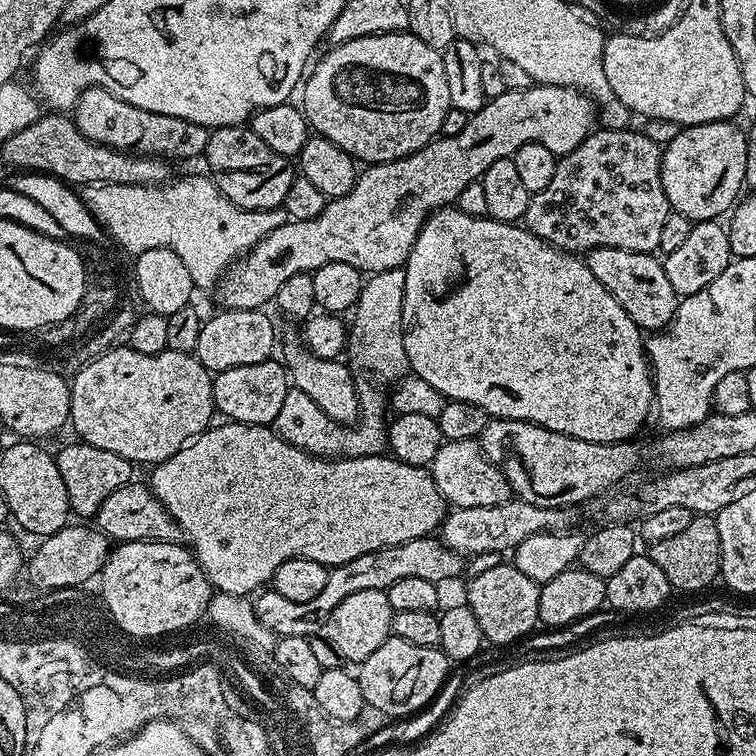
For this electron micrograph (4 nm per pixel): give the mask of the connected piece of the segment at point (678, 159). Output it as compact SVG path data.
M719 120L684 126L674 142L663 145L660 173L671 211L686 214L686 218L699 222L723 217L723 212L725 215L737 203L740 188L745 187L748 138L743 127L735 128L734 125Z

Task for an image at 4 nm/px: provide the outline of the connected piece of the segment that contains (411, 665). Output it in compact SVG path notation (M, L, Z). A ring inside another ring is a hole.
M393 635L382 642L382 646L378 646L378 650L374 650L374 654L363 660L358 668L365 705L369 709L377 708L385 712L388 718L410 717L428 707L439 695L449 675L450 661L439 647L414 646Z

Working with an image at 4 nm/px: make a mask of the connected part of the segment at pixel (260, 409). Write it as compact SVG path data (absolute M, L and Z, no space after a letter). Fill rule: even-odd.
M279 359L254 362L254 366L234 366L234 370L222 370L212 378L212 403L225 421L238 424L275 425L278 410L286 402L290 387L287 367Z

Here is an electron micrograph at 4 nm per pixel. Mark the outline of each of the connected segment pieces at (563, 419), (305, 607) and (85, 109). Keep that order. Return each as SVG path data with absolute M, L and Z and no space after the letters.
M449 206L439 208L439 210L429 216L427 222L424 224L424 229L418 234L418 238L410 250L408 262L404 265L403 269L406 274L406 290L402 298L402 346L406 350L408 367L411 375L422 378L422 382L430 382L430 386L434 386L434 390L438 390L438 394L442 394L445 401L457 400L458 402L470 402L473 406L482 406L482 410L486 410L489 418L497 420L525 420L531 424L542 426L551 432L570 434L570 438L582 438L586 442L616 444L620 440L631 440L641 435L640 427L647 422L648 411L653 411L654 408L654 381L650 371L650 361L646 355L645 337L642 335L642 330L639 326L630 318L630 314L626 314L626 310L622 310L622 306L618 306L618 298L614 298L614 294L610 294L610 290L606 290L606 286L602 286L602 282L598 282L598 278L594 278L594 274L588 269L587 263L579 255L564 252L552 244L547 244L542 238L538 238L519 223L494 220L487 215L471 216L468 213L460 211L456 206Z
M435 535L414 538L398 546L386 546L382 550L358 554L358 558L350 558L350 562L335 565L329 571L326 586L317 596L310 598L310 602L290 602L290 598L277 592L261 591L254 600L258 622L262 622L262 626L266 626L266 630L270 630L278 638L314 636L323 629L334 606L350 598L350 594L358 594L358 590L386 590L402 578L426 578L426 582L434 582L440 586L443 585L443 580L452 580L455 576L462 575L464 564L465 557L447 548L443 540Z
M88 88L80 95L74 109L74 119L78 130L94 142L117 148L120 152L159 156L169 162L188 160L191 156L203 157L208 145L209 129L204 125L130 106L130 102L122 102L122 98L101 88Z

